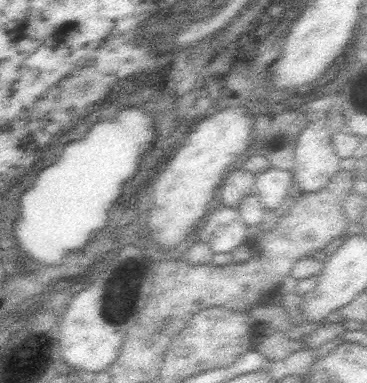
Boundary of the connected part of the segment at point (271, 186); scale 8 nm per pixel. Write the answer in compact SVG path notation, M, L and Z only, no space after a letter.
M270 168L258 176L254 194L264 202L267 211L276 210L282 204L282 200L286 198L290 182L292 182L292 172L282 172L282 170Z

